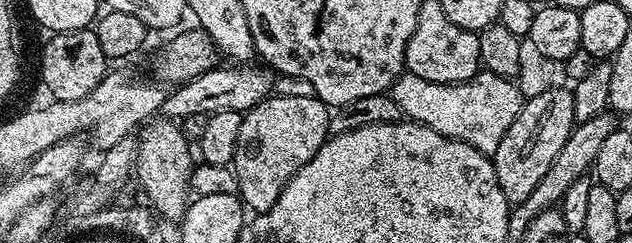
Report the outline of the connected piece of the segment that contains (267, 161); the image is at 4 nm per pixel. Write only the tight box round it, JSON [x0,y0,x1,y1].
[233,97,332,214]

